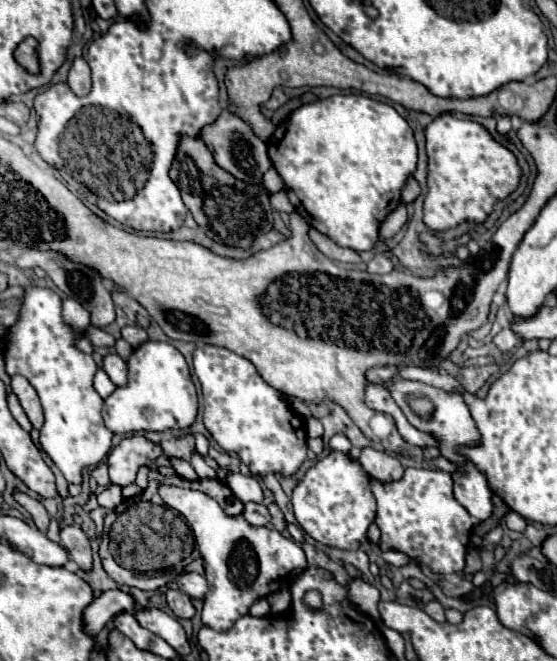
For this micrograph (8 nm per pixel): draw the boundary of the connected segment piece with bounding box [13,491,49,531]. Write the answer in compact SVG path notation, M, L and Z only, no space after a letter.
M13 491L13 499L15 499L19 505L23 505L23 507L31 513L31 517L33 517L33 521L35 521L37 529L47 531L47 525L49 525L49 515L47 515L45 507L43 507L37 499L33 499L33 497L29 497L27 493L21 493L21 491Z

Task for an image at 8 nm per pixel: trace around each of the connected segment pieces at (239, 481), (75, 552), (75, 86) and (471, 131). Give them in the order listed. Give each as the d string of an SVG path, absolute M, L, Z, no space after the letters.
M231 473L223 479L229 489L243 501L243 503L249 503L249 501L255 501L255 503L261 503L263 499L263 493L261 493L261 487L257 483L255 477L245 477L241 473Z
M61 531L61 543L81 569L91 569L91 545L83 531Z
M75 57L75 59L73 59L71 69L69 69L67 83L69 83L69 87L71 87L77 95L85 95L85 93L89 93L91 90L91 70L83 57Z
M445 113L425 131L429 155L429 193L425 197L425 225L433 231L445 231L473 219L485 221L497 199L507 197L521 177L521 169L511 151L501 147L475 121L455 119Z

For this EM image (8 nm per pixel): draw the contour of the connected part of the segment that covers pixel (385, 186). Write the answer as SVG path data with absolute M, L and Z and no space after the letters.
M340 93L333 95L333 97L327 97L327 99L321 99L321 101L315 101L315 103L301 105L297 111L291 113L291 117L287 119L287 125L285 125L285 121L283 121L281 125L277 125L275 133L273 133L273 135L269 137L269 141L267 141L267 149L269 149L269 157L271 157L273 167L277 169L277 173L281 175L281 179L285 181L285 191L287 191L289 201L295 205L295 211L297 211L313 229L317 229L319 233L327 235L327 237L329 237L331 241L335 241L339 247L349 247L349 249L355 249L355 251L369 251L369 249L373 249L373 245L377 243L377 237L379 237L379 225L381 225L383 219L385 219L393 209L397 209L397 205L401 203L401 189L403 189L405 181L413 175L418 160L417 145L415 145L413 131L411 131L411 127L408 125L407 121L399 115L391 105L363 96L362 93Z

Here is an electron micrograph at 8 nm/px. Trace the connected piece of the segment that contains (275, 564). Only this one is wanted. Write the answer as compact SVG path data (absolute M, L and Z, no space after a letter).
M163 483L157 491L163 503L179 511L195 533L199 553L203 557L205 579L209 583L209 593L201 611L207 627L217 631L231 629L239 617L247 615L253 601L273 593L275 589L289 589L295 577L307 569L305 553L293 539L283 537L275 529L255 527L247 523L243 515L225 515L221 505L207 493Z

